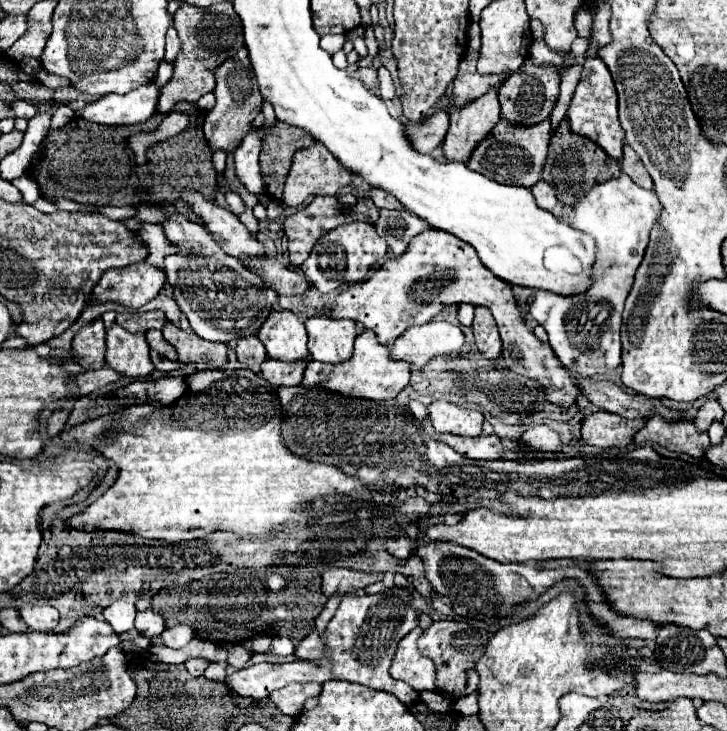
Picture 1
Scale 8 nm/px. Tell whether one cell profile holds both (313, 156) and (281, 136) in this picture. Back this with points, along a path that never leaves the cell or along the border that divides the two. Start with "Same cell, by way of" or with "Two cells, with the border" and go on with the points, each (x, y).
Two cells, with the border (282, 202), (284, 185), (289, 175), (295, 152), (298, 152), (301, 148), (312, 146), (316, 141)

